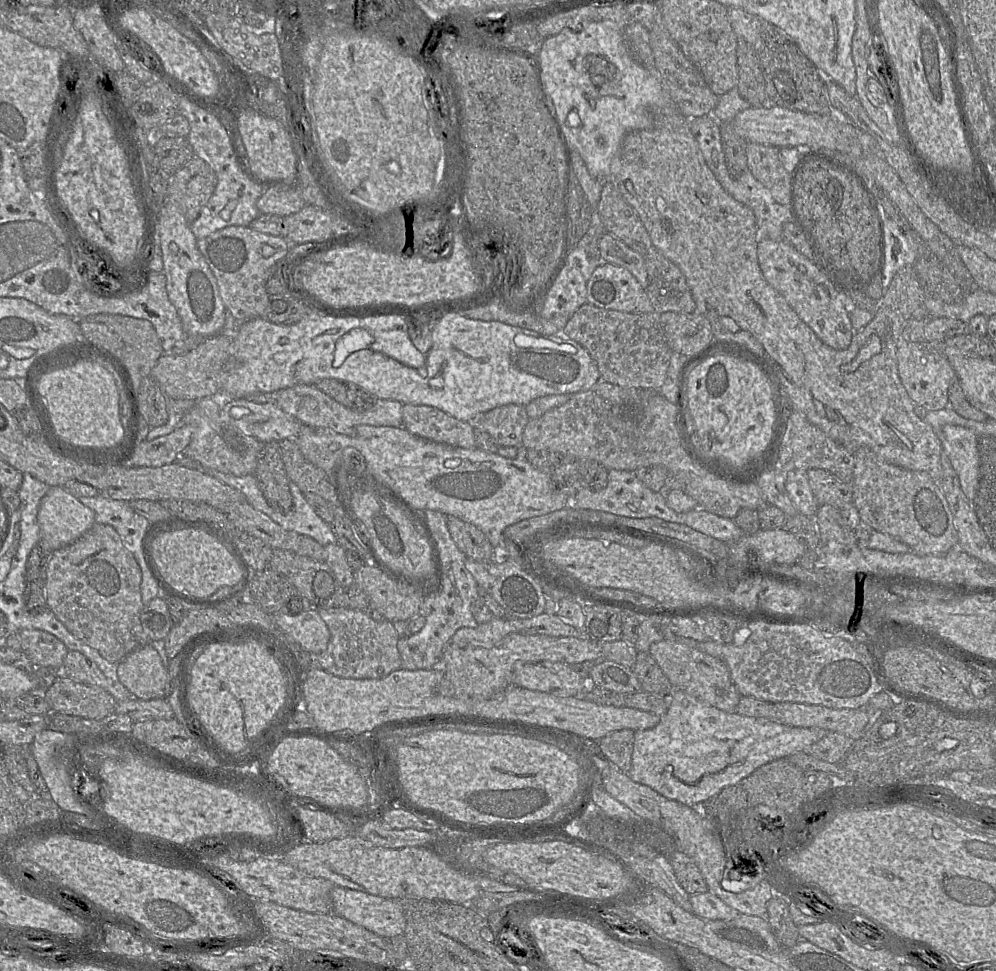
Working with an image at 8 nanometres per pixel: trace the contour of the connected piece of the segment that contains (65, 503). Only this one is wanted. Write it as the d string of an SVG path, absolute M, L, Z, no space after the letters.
M50 487L40 501L37 523L39 546L53 552L84 535L95 524L95 514L69 492Z

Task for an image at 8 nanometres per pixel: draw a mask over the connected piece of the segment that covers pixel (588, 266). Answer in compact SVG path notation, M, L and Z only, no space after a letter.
M576 245L569 249L565 264L552 287L541 303L534 309L543 319L571 317L582 305L587 303L587 282L593 271L602 263L600 257L590 257L583 247Z

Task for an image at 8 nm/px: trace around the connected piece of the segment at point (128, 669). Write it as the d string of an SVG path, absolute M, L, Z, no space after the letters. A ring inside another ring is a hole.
M151 645L140 647L118 663L119 681L136 698L160 699L171 691L171 678L161 657Z

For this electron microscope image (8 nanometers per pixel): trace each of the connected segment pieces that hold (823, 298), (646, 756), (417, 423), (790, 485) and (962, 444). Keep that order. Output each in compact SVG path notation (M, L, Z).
M782 239L759 242L757 258L768 284L785 299L822 343L835 350L843 350L849 346L855 332L849 317L850 307L854 302L835 289L810 258Z
M673 690L659 723L650 729L635 731L629 777L649 786L662 796L688 807L699 808L728 786L739 784L759 767L792 754L803 752L819 741L827 731L785 725L777 720L743 716L735 711L713 707L681 690Z
M403 404L403 427L410 433L440 444L475 448L474 423L458 420L427 406Z
M789 470L786 475L785 488L798 512L814 518L820 505L811 490L807 471Z
M946 425L944 435L950 444L950 461L959 478L963 494L975 499L979 487L980 458L978 436L971 430L955 425Z

